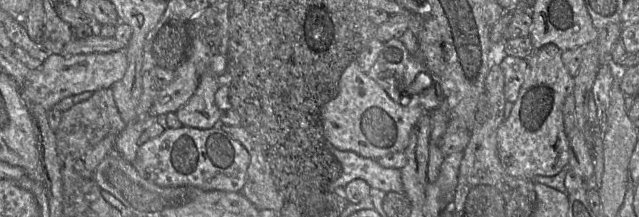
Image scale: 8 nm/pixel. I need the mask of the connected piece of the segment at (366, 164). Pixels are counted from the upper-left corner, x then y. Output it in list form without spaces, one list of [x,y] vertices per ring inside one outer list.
[[[329,143],[328,149],[342,166],[340,177],[329,185],[328,191],[342,191],[349,182],[361,179],[371,189],[384,192],[403,192],[399,169],[384,168],[377,159],[366,158],[352,151],[338,150]]]

